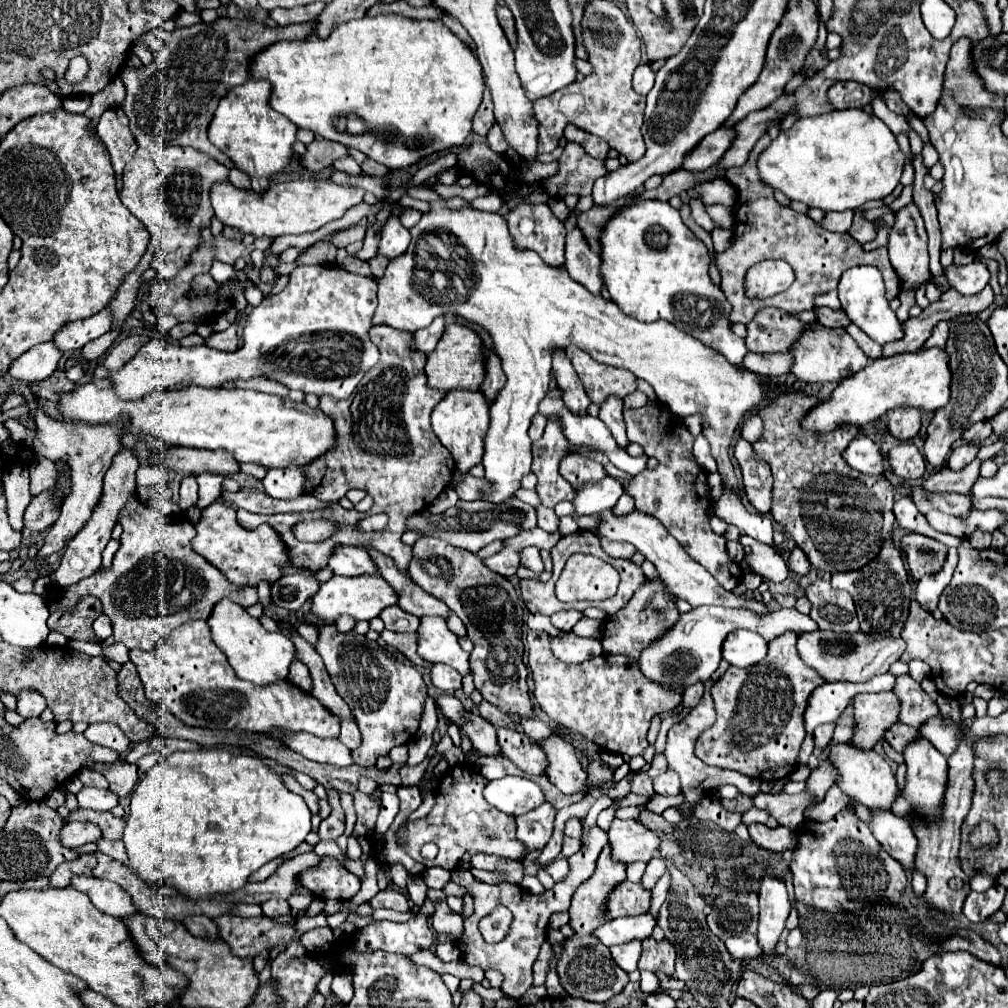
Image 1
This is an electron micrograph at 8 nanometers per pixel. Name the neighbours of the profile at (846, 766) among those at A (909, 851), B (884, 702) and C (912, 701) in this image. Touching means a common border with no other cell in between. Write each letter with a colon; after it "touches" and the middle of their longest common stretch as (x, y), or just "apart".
A: touches (881, 810)
B: touches (858, 748)
C: apart

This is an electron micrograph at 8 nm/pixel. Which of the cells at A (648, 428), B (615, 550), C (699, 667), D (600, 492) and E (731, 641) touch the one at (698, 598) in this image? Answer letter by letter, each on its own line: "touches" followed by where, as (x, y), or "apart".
A: touches (683, 548)
B: touches (619, 541)
C: touches (734, 607)
D: touches (603, 510)
E: apart

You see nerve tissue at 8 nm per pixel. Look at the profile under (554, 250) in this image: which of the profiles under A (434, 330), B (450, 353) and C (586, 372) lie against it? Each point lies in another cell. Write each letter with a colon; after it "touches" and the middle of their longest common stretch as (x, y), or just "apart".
A: apart
B: apart
C: apart

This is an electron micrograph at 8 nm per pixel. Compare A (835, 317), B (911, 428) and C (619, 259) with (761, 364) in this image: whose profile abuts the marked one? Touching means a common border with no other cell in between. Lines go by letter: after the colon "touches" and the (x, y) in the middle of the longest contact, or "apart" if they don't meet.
A: apart
B: apart
C: touches (742, 358)

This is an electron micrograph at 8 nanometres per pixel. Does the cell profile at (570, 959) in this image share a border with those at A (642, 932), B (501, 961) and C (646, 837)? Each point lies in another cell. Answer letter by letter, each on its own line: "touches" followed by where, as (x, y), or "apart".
A: touches (599, 938)
B: touches (588, 878)
C: touches (611, 859)

